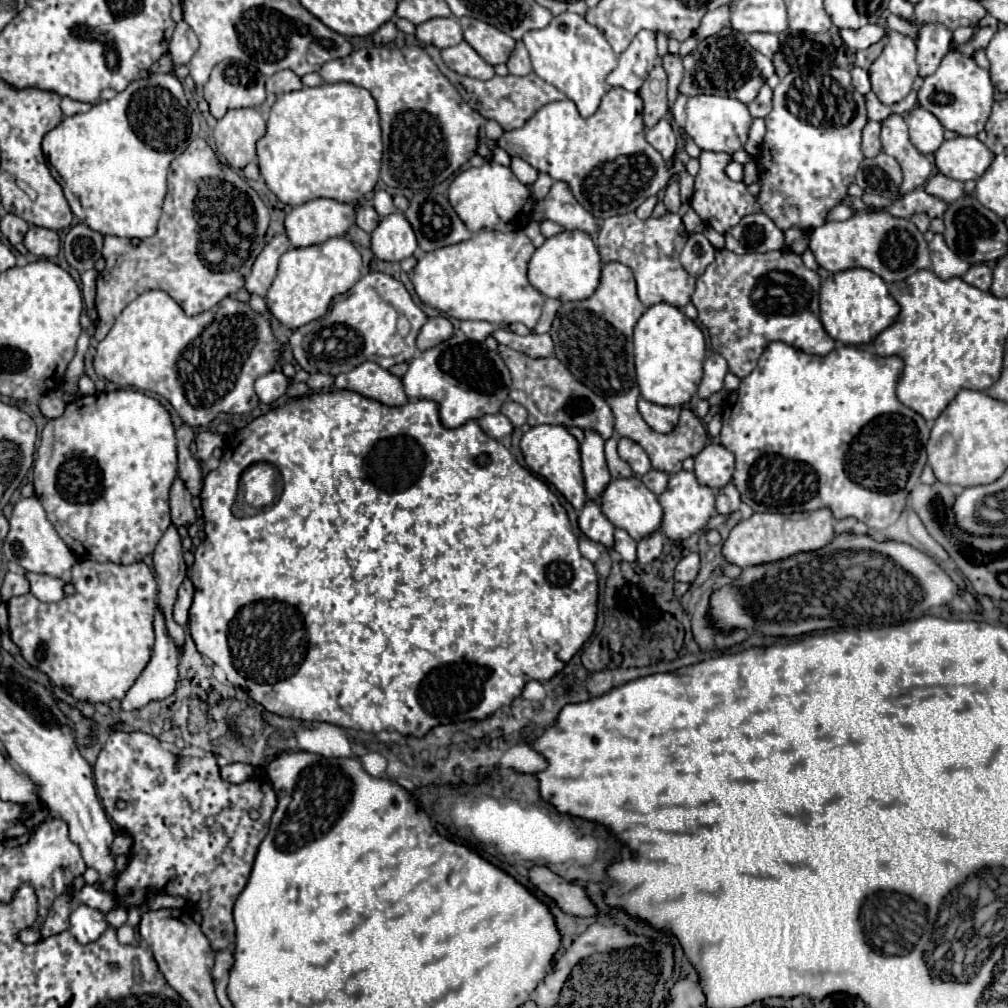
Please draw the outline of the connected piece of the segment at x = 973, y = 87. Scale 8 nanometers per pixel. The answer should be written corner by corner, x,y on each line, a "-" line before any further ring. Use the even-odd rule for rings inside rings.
948,52
934,74
926,76
920,90
918,102
922,108
932,112
944,128
958,132
960,136
976,136
984,130
994,102
994,86
988,70
980,68
972,58
960,52

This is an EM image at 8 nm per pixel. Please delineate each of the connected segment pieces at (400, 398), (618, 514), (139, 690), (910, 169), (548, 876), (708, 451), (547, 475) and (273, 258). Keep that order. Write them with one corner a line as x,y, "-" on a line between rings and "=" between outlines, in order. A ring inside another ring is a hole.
362,362
354,370
338,374
334,386
354,390
386,406
404,406
408,402
402,380
374,362
=
618,478
608,484
600,498
600,506
604,516
616,526
626,530
634,540
642,540
642,536
650,536
652,532
660,530
662,524
662,506
658,504
658,498
640,482
640,478
=
156,612
154,618
154,632
156,632
154,654
148,666
138,676
138,680
134,682
134,686
120,700
122,710
138,710
148,702
164,700
174,692
178,684
180,652
178,648
174,648
174,640
170,640
160,612
=
892,114
886,120
882,120
882,134
880,134
882,150
898,160
904,172
904,182
900,188
900,194
908,194
916,188
920,188
930,172
932,164
924,154
920,154
908,140
908,126
900,114
=
534,866
530,870
530,882
536,884
546,896
556,900
556,904
566,914
582,916
582,918
598,914
598,908
592,904
584,886
564,880
562,876
554,874
546,866
=
708,444
696,458
696,478
700,484
710,486
712,490
724,488
734,474
734,454
722,444
=
534,426
530,428
520,442
526,466
544,478
546,482
554,484
556,490
576,508
582,510
586,504
586,492
584,492
584,476
580,466
580,446
578,440
562,426
=
276,234
270,242
266,242
264,250
258,254
252,274
246,278
246,290
256,292
260,296
266,296
278,268
280,256
290,248
290,240
286,234

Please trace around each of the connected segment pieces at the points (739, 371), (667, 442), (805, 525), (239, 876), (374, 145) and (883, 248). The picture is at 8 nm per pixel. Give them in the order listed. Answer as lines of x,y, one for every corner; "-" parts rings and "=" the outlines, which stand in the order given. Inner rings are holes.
718,250
716,260
696,280
692,304
698,308
698,320
710,332
714,352
726,358
732,374
744,378
772,340
782,340
816,356
826,356
834,348
834,340
820,322
818,290
820,276
808,270
792,250
744,256
=
608,262
602,268
600,286
596,292
578,302
566,302
560,306
558,316
552,324
550,336
554,340
554,354
566,364
566,368
582,380
590,390
602,396
614,412
616,432
638,442
650,456
652,468
666,474
682,470
682,460
696,456
706,446
706,428
700,418
688,410
680,410
680,422
672,432
654,432
636,410
636,372
632,354
632,328
642,316
646,306
636,296
634,274
620,262
=
830,508
794,514
770,514
754,512
748,520
740,520
722,546
722,556
730,564
746,568
750,564
764,564
766,560
782,560
794,552
810,552
822,548
834,538
834,516
=
122,730
110,734
102,752
98,754
94,764
94,782
106,814
132,836
130,864
118,876
116,892
128,894
130,890
156,888
172,896
182,896
202,912
202,932
208,936
214,950
234,946
236,928
232,908
250,878
258,846
268,832
270,816
276,808
272,786
256,778
242,784
230,784
220,778
218,764
212,756
182,756
182,760
178,760
176,752
162,748
158,738
-
116,800
124,800
126,808
118,810
=
350,82
320,84
314,88
304,86
302,90
288,92
272,106
266,134
256,142
256,152
262,178
266,180
270,192
274,192
284,204
298,206
314,198
356,202
374,190
380,174
382,138
376,102
366,88
=
886,210
856,212
844,222
826,222
810,234
810,250
816,262
828,272
842,272
848,268
868,268
884,282
906,280
918,270
930,268
930,252
922,232
912,220
896,218

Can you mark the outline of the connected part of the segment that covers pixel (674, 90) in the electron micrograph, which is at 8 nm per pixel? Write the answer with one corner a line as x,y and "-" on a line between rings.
666,54
662,58
662,66
668,74
668,96
670,96
670,106
674,104
676,96
678,96
678,84
682,80
684,68
682,68
682,56
680,54

